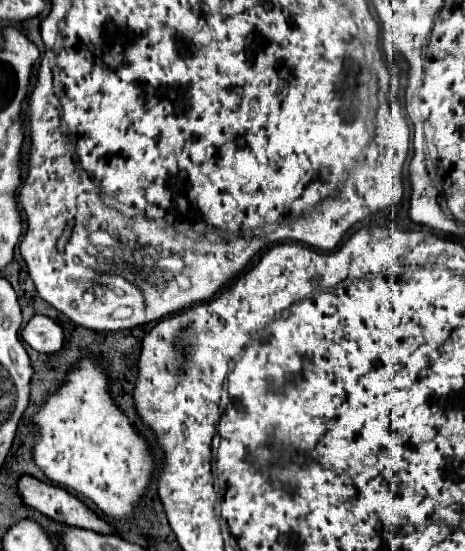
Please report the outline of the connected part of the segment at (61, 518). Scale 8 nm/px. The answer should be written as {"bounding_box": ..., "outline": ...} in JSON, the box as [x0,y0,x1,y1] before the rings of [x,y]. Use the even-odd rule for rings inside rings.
{"bounding_box":[18,475,116,535],"outline":[[[30,475],[20,477],[18,481],[20,495],[24,503],[46,517],[64,523],[64,525],[74,525],[74,527],[84,527],[102,535],[114,535],[116,529],[100,519],[92,509],[88,509],[76,495],[68,493],[66,489],[58,485],[48,485],[42,483]]]}

